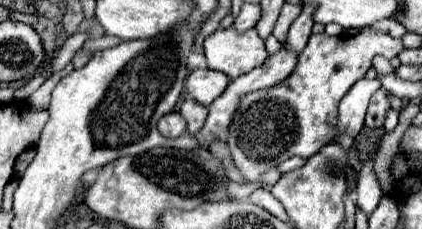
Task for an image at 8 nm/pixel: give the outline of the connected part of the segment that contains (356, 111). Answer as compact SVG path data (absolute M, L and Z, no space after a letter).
M361 79L349 89L349 93L339 103L337 131L335 131L333 143L339 143L343 135L355 137L363 129L363 119L365 119L369 99L379 87L381 87L381 81L377 81L377 79L373 79L373 81Z

